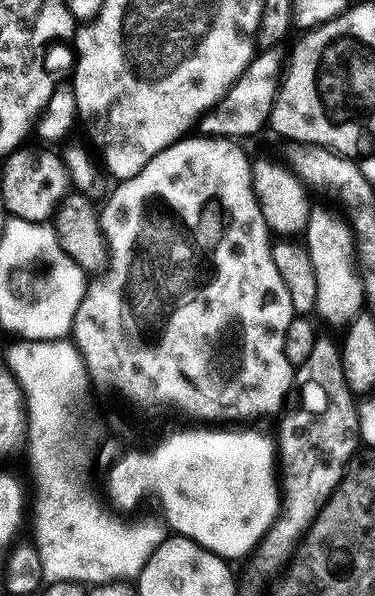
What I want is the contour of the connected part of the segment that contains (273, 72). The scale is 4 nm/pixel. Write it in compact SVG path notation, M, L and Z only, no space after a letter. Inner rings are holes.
M279 48L257 52L252 61L242 71L242 75L224 94L224 98L205 113L198 122L198 129L205 137L226 137L241 139L269 124L272 115L272 104L276 102L276 90L282 80L282 66L286 57L280 54Z

